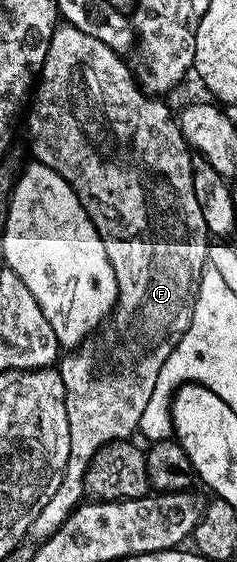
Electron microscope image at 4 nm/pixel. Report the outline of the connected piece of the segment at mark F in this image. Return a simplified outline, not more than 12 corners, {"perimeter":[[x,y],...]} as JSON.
{"perimeter":[[59,24],[33,160],[89,203],[118,284],[61,358],[68,467],[140,415],[192,323],[208,232],[192,150],[116,51]]}

